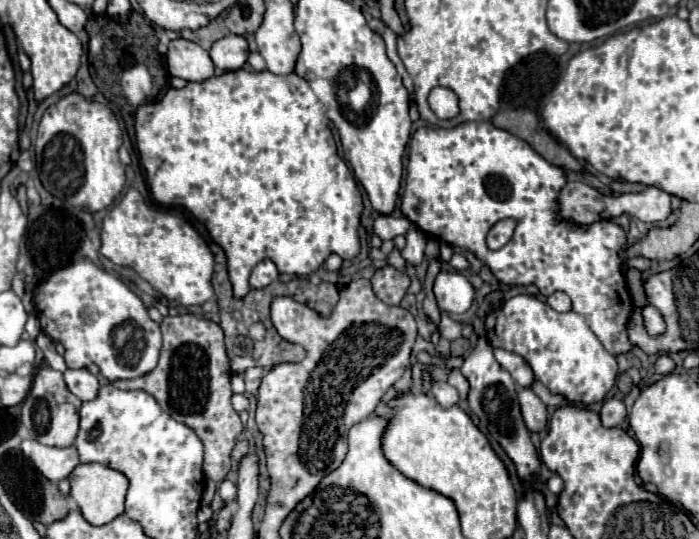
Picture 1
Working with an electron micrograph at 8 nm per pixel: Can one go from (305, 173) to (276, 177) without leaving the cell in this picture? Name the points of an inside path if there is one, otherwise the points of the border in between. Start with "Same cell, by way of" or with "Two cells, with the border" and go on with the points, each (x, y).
Same cell, by way of (291, 182)

